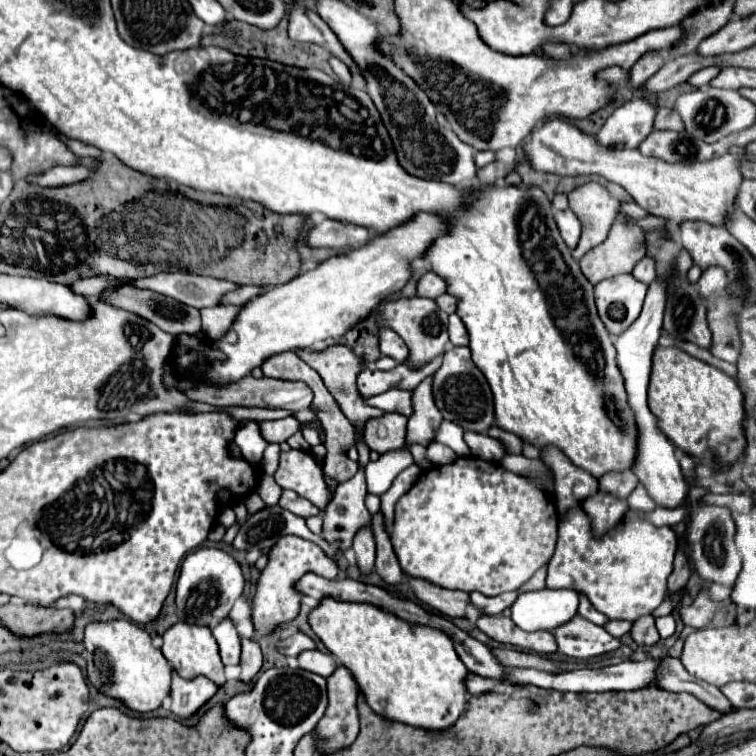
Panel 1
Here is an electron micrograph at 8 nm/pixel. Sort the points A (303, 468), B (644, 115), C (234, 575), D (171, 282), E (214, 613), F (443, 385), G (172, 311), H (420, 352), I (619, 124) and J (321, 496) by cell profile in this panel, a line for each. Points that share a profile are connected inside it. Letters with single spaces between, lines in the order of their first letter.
A J
B I
C E
D
F
G
H

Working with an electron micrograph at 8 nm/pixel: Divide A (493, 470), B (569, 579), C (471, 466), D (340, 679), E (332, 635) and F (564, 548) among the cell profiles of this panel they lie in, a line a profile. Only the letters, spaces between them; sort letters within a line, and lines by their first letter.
A C
B F
D
E

